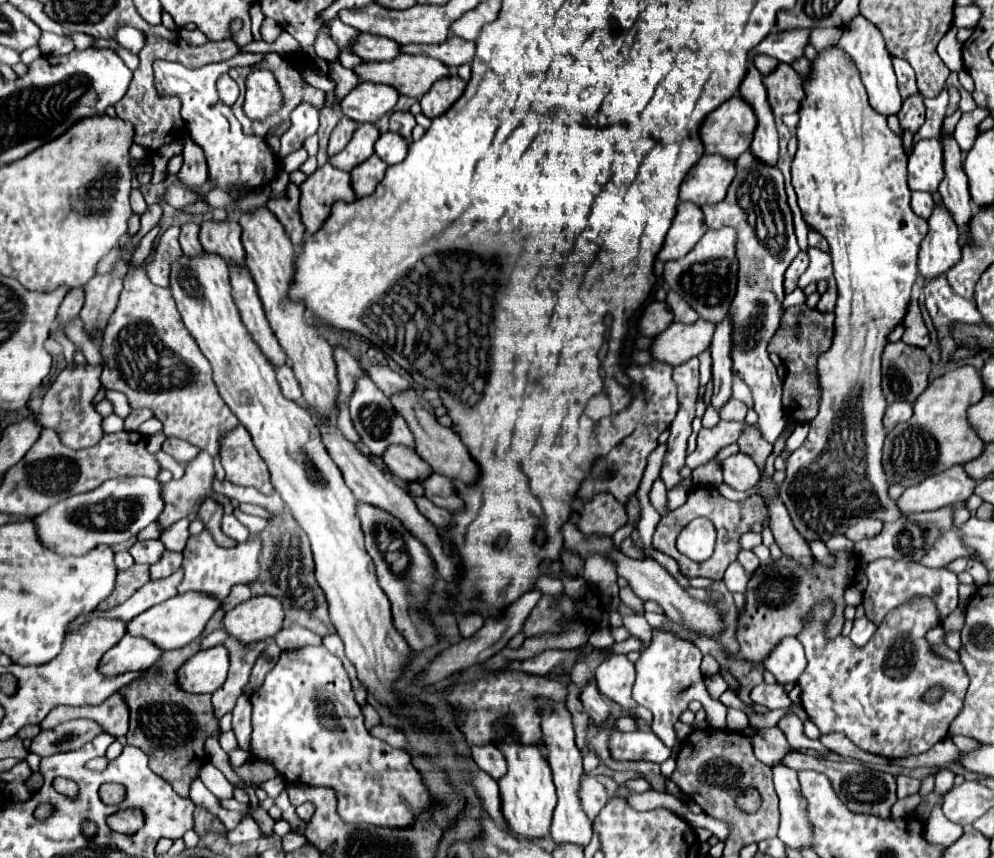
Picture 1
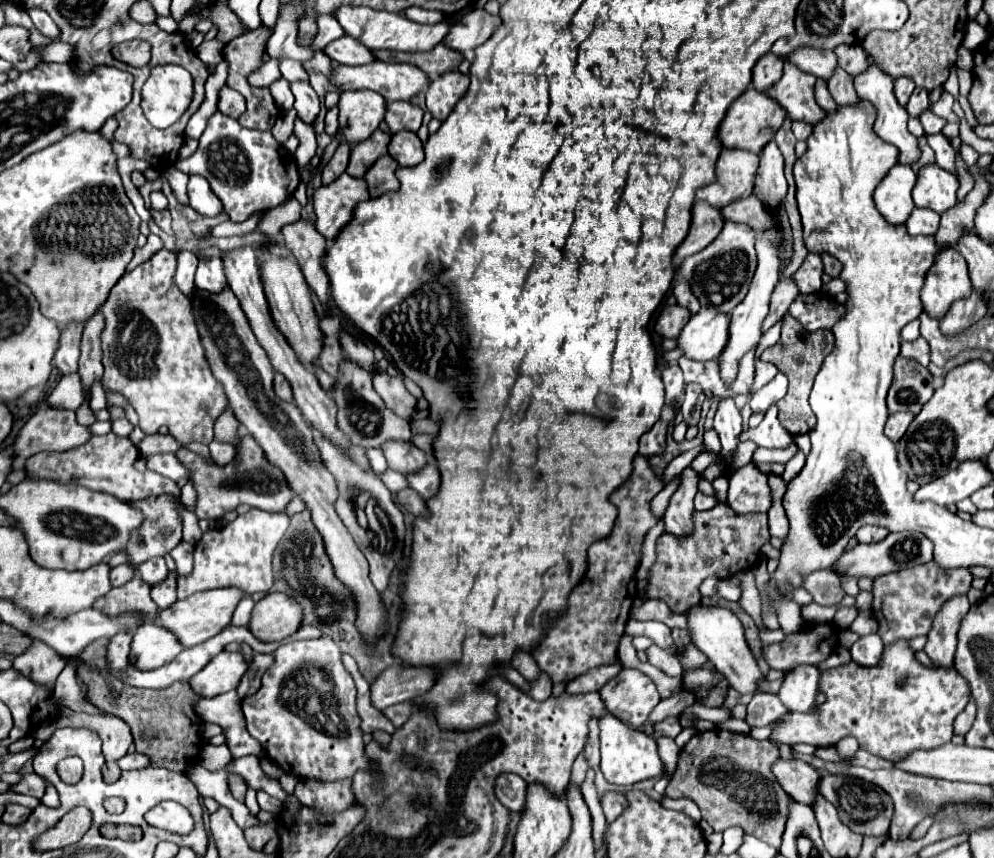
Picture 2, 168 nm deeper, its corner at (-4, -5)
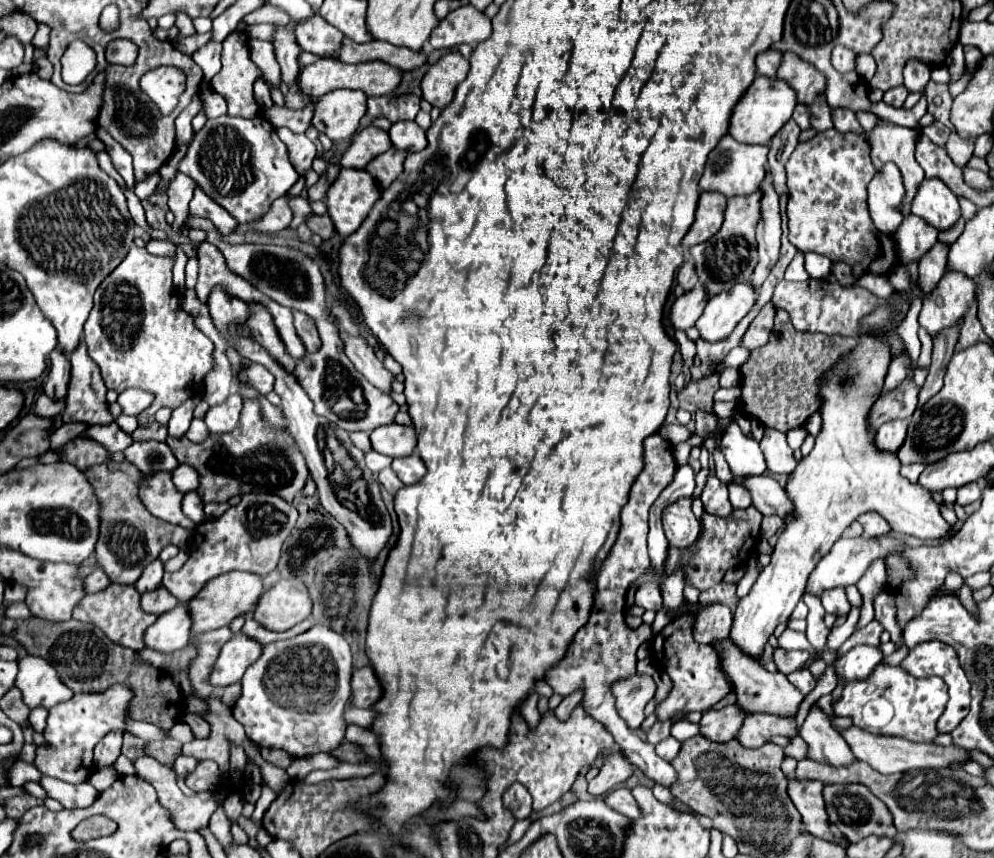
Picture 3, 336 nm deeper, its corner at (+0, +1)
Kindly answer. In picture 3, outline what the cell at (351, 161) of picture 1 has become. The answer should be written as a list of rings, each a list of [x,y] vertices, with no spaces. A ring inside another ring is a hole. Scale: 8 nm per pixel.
[[[369,125],[353,137],[349,149],[343,153],[341,165],[353,167],[353,169],[365,169],[371,159],[385,153],[387,149],[391,149],[391,139],[387,131],[375,125]]]

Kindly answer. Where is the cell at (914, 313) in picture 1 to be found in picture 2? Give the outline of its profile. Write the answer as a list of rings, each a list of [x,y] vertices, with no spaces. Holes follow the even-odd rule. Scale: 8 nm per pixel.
[[[919,337],[915,341],[903,341],[901,343],[901,355],[917,359],[921,365],[929,365],[929,345],[925,345],[925,339]]]

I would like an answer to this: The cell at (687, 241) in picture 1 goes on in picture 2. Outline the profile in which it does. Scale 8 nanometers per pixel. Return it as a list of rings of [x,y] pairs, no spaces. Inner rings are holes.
[[[697,201],[693,205],[693,217],[691,227],[683,243],[675,249],[675,257],[685,259],[701,249],[705,249],[721,231],[723,227],[723,215],[717,207],[709,205],[707,201]]]

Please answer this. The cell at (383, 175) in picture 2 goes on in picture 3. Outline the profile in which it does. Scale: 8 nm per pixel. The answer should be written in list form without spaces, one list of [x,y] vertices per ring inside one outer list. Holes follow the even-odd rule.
[[[391,147],[389,151],[385,151],[383,155],[379,155],[377,159],[373,159],[369,163],[369,167],[365,167],[379,183],[381,189],[387,189],[403,171],[403,161],[407,157],[407,151],[399,151],[395,147]]]

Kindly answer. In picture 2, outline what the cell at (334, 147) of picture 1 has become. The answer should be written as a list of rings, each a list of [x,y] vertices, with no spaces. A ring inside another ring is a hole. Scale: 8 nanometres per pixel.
[[[343,141],[335,155],[329,159],[329,163],[323,167],[323,183],[331,183],[333,179],[337,179],[341,173],[345,173],[347,169],[347,161],[349,161],[349,153],[351,153],[351,145],[347,141]]]

